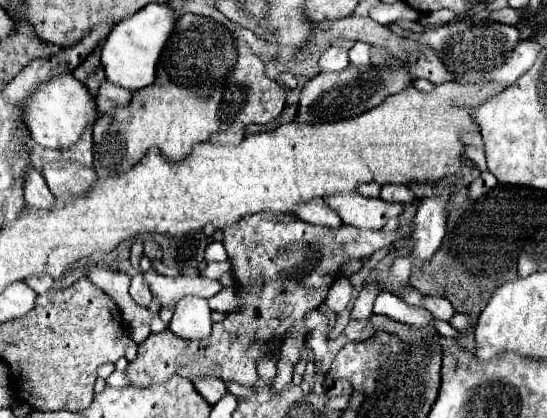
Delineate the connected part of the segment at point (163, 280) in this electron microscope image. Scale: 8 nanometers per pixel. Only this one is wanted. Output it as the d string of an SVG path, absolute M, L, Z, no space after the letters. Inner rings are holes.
M149 269L143 273L153 297L157 297L161 309L173 307L181 297L185 295L201 295L201 297L213 297L223 287L219 281L207 279L207 277L165 277L157 273L155 269Z

